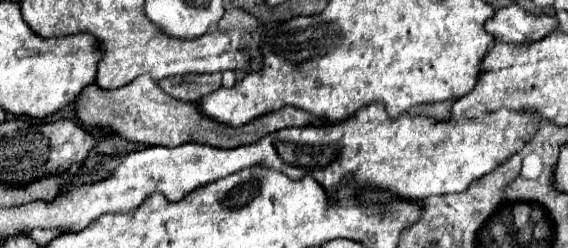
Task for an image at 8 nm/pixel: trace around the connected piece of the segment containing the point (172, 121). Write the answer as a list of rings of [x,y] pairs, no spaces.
[[[140,76],[132,84],[122,86],[118,90],[102,90],[96,84],[90,84],[76,98],[76,116],[88,130],[110,130],[128,142],[138,142],[146,146],[164,146],[164,148],[176,148],[188,142],[208,144],[214,148],[238,148],[244,144],[252,144],[264,138],[266,134],[282,128],[310,126],[310,124],[322,126],[320,120],[308,116],[302,110],[282,108],[280,112],[272,112],[268,116],[256,118],[252,120],[252,124],[246,124],[242,128],[226,128],[224,124],[216,124],[206,116],[202,116],[194,102],[182,102],[162,92],[160,86],[150,76]]]

